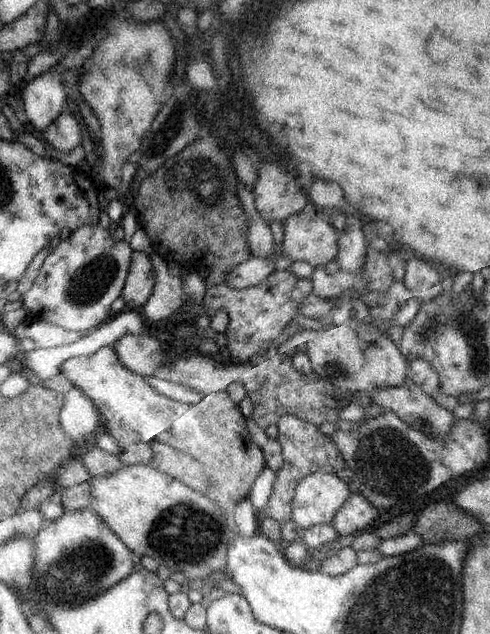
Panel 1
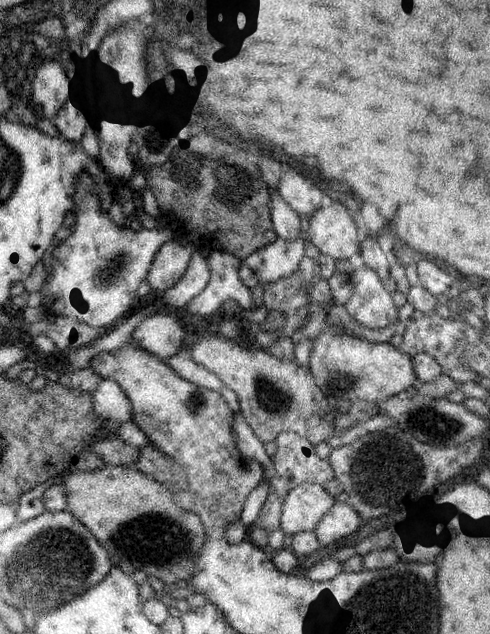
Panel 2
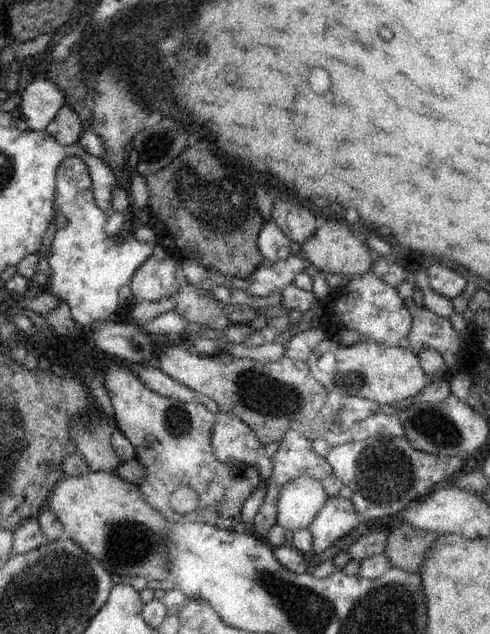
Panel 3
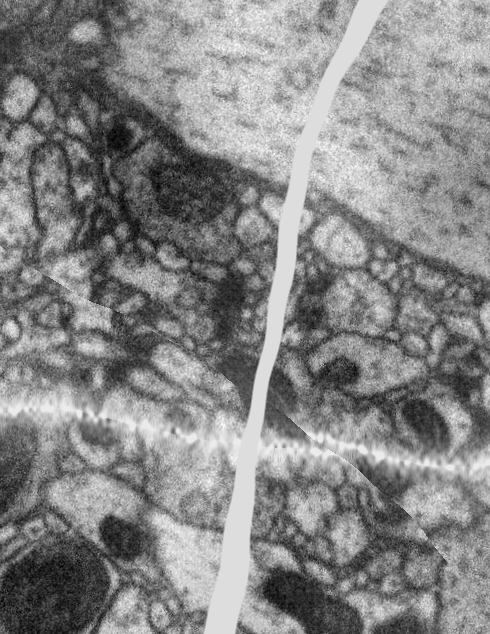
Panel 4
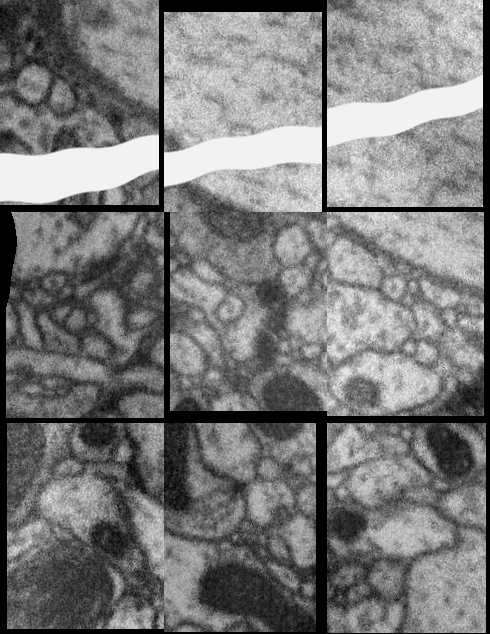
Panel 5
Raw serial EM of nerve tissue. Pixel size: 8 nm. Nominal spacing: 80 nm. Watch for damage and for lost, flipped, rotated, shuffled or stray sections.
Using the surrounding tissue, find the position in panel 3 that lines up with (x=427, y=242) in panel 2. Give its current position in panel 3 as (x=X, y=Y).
(x=443, y=242)

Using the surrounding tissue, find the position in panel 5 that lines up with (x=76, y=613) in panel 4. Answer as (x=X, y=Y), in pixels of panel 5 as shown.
(x=80, y=617)

